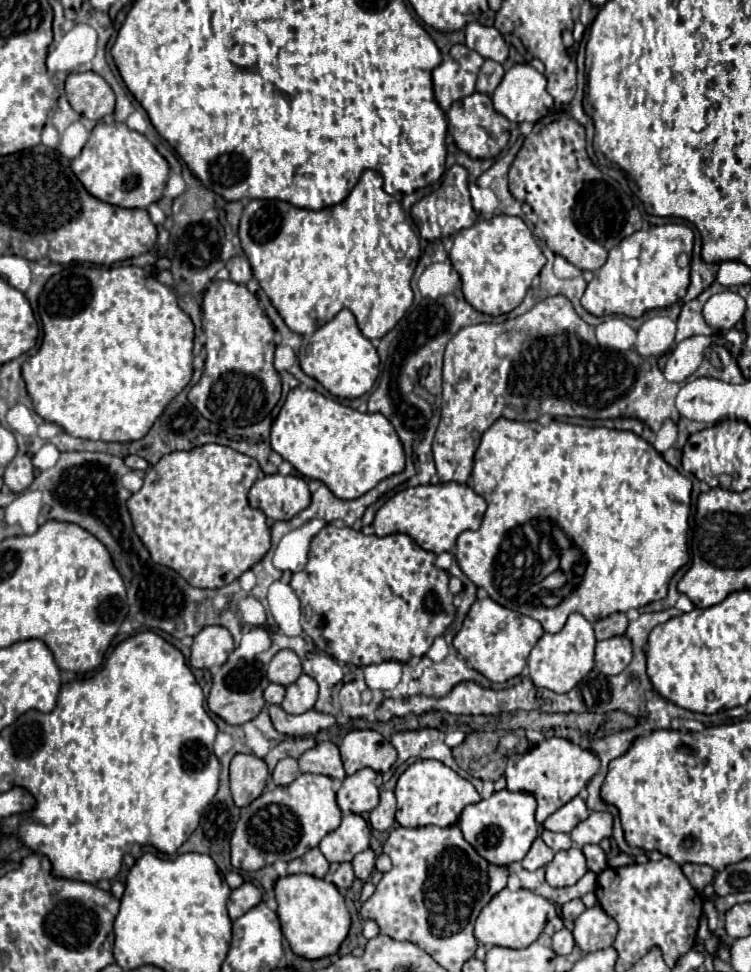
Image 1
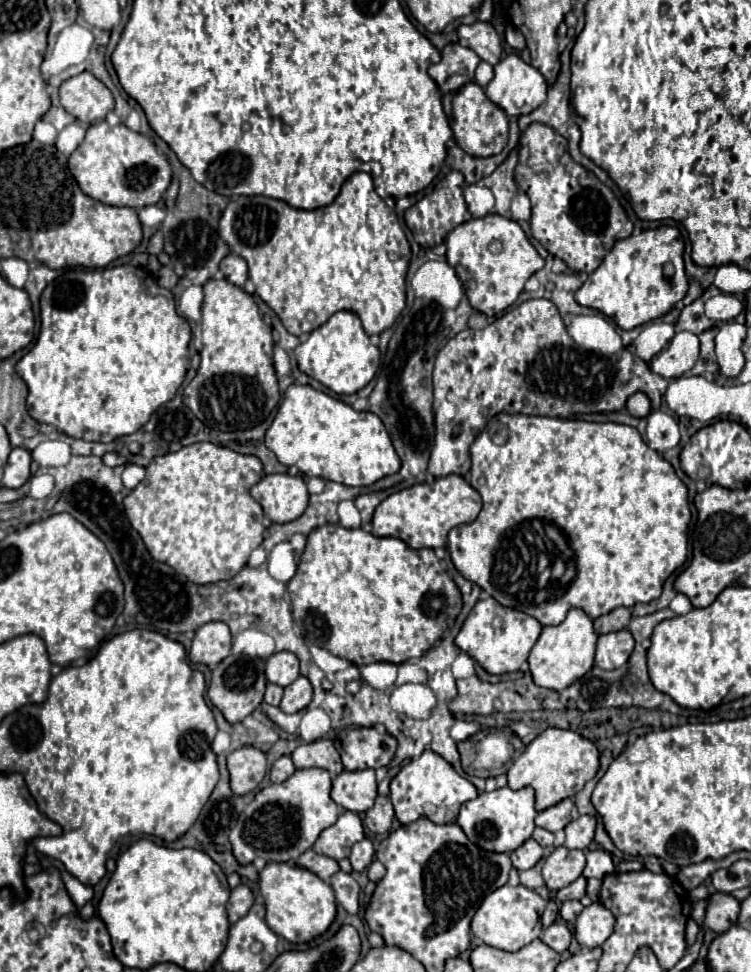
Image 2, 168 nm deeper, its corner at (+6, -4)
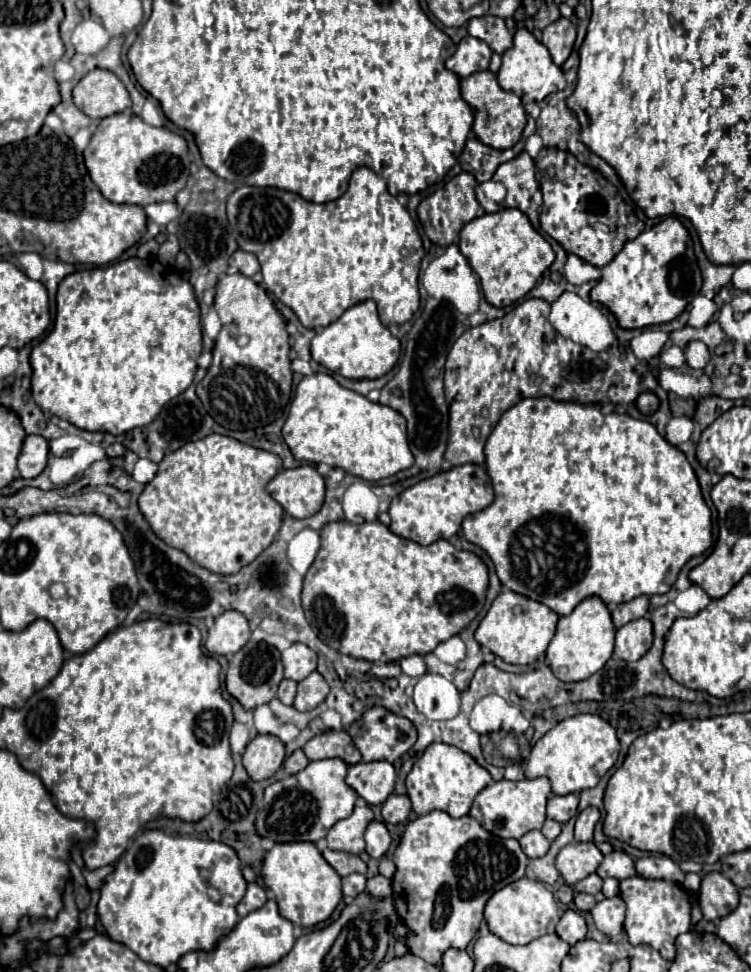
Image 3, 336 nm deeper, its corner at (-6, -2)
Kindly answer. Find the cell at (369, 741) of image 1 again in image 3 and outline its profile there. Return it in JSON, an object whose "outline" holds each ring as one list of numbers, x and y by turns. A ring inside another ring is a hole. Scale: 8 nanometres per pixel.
{"outline":[[380,706,364,712,364,716,350,726,348,734,354,740,354,746,360,750,364,762,378,762,378,760,396,762,416,742,416,730,414,730,412,722,402,718,402,716,396,716,396,714,392,714]]}

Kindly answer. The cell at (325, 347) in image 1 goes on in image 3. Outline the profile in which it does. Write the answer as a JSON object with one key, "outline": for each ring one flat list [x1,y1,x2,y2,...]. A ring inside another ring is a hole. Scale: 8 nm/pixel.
{"outline":[[372,300,360,302,348,308,336,322,318,332,310,344,312,360,326,366,330,372,338,372,350,380,374,380,394,368,400,358,400,342,382,326,376,304]]}

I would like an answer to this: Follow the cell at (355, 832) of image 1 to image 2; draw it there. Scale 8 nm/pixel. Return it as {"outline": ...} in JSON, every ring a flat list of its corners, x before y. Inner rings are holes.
{"outline":[[346,810,342,812,336,824,322,830,322,834,318,836,314,844,314,850,334,860,342,860,350,856,352,844,360,842,362,838,364,838,364,826,362,826,360,816,356,812]]}

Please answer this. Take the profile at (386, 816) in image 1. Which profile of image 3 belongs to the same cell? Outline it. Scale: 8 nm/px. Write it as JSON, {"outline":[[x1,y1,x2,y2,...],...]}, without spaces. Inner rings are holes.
{"outline":[[392,794,388,800,382,804,382,818,386,824,400,824,408,818,410,814,410,800,408,796,398,796]]}

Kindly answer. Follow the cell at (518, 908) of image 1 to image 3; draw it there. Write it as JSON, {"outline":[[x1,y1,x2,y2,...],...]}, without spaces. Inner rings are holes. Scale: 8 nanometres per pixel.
{"outline":[[520,878,506,888,494,892,494,896,488,900,484,918,488,922,488,928,492,934,496,934,500,940,514,944,514,946,524,946,530,944,532,940,552,934,558,920,560,920,560,908,558,902,554,900,552,892,538,880,530,878]]}

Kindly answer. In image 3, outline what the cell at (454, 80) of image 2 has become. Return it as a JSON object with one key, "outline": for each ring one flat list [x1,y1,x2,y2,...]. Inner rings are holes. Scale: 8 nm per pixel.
{"outline":[[466,36,460,40,456,52,446,60,446,68,452,70,456,76,466,78,474,72,488,70,490,56,492,56,492,50,486,42]]}

